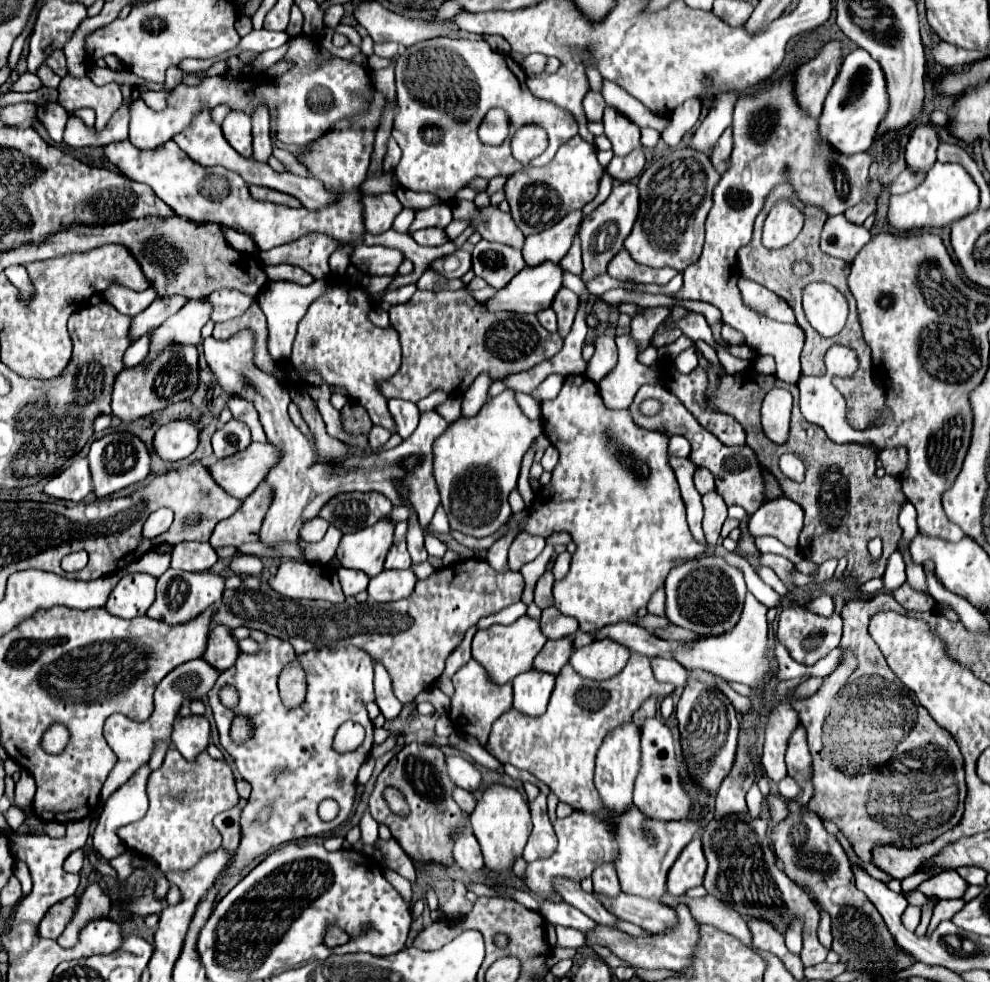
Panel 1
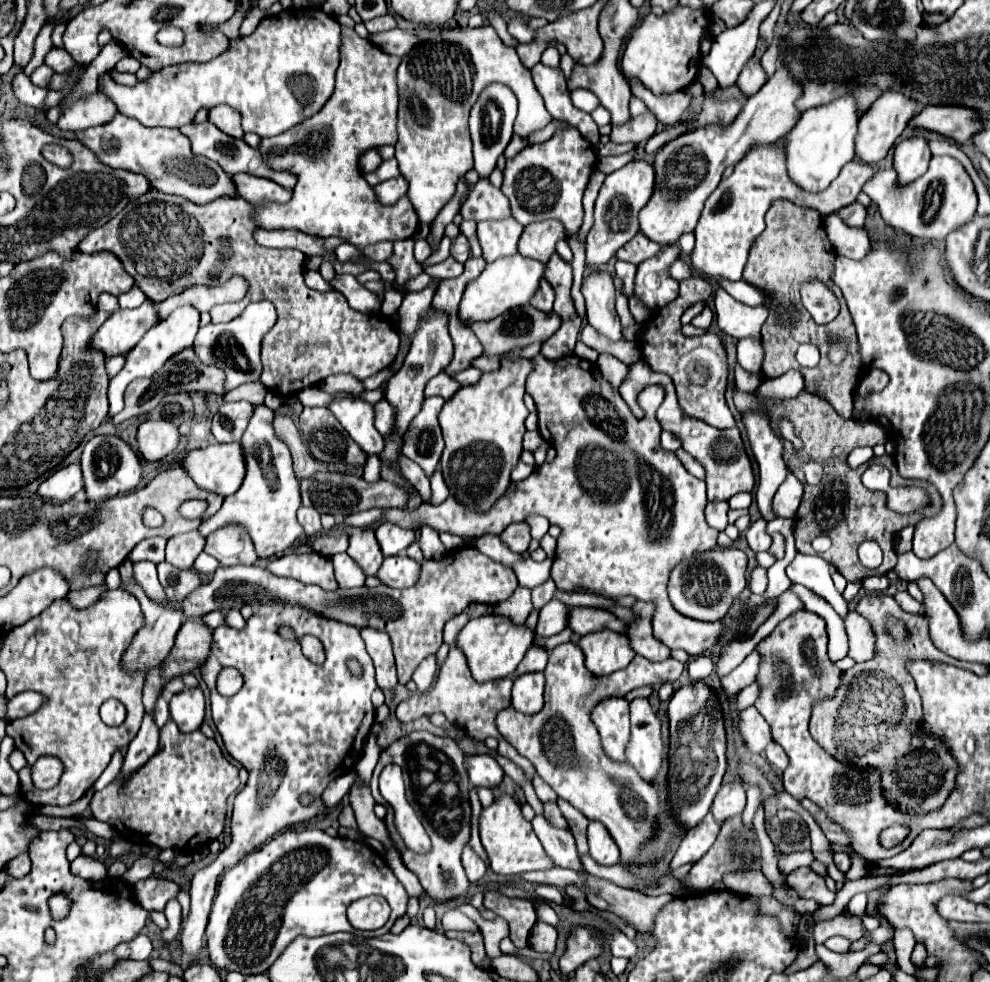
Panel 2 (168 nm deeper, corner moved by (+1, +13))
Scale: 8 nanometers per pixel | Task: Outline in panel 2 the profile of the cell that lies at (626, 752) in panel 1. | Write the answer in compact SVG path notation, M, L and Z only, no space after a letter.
M624 698L602 700L592 710L592 720L600 732L602 748L614 762L626 760L626 744L630 742L630 706Z

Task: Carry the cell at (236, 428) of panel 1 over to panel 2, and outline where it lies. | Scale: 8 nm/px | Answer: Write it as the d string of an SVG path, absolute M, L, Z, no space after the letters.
M224 402L212 420L212 434L216 442L238 442L252 416L250 402Z

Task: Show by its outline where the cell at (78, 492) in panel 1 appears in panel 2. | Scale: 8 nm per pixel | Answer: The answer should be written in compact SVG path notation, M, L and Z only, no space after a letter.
M68 464L64 468L60 468L58 472L54 472L50 478L46 478L40 484L38 494L52 502L66 502L82 488L84 488L84 484L82 484L80 464Z

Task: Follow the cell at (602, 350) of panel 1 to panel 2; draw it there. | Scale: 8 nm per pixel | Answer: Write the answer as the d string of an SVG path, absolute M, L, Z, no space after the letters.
M592 272L584 278L582 294L586 298L588 324L610 340L622 338L620 318L614 310L614 284L608 272Z

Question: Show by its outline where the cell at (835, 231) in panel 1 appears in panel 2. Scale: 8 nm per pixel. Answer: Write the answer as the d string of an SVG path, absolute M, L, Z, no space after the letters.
M836 212L826 216L824 228L836 254L840 256L860 260L870 250L870 238L866 228L850 228L840 216L836 216Z

